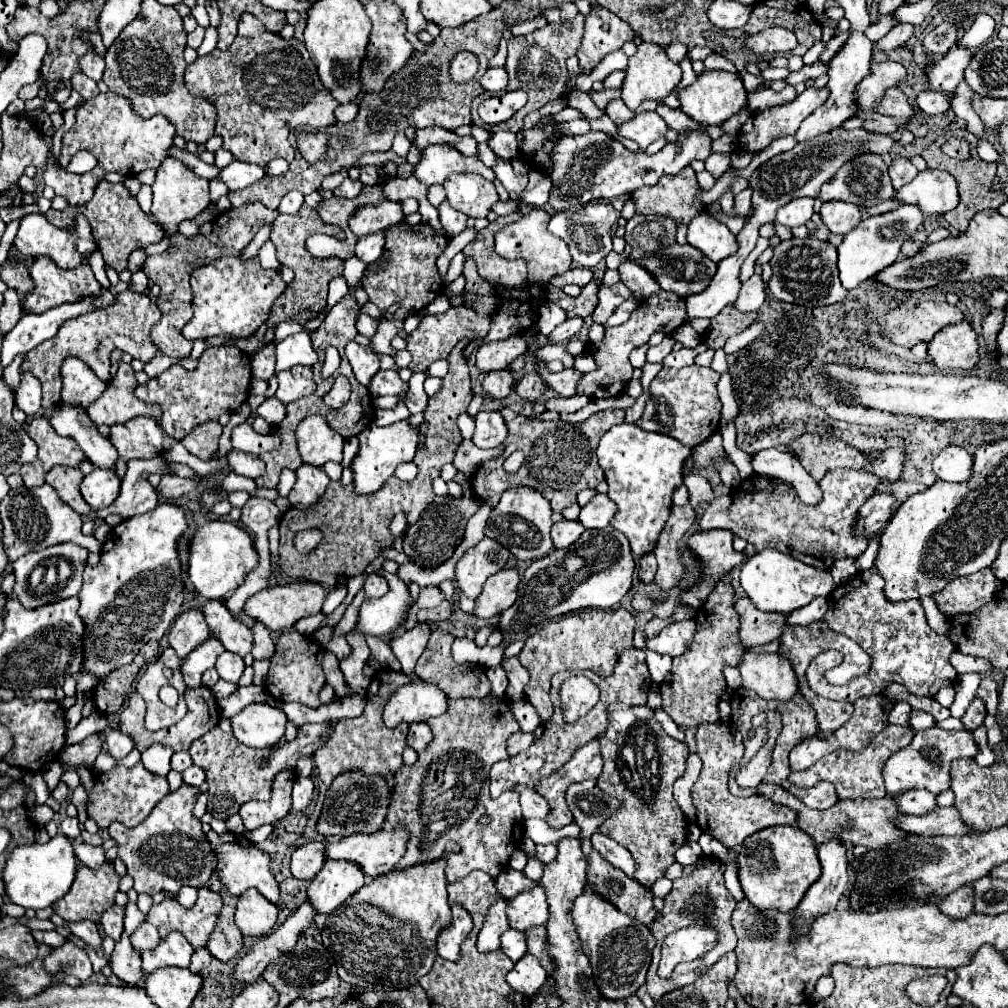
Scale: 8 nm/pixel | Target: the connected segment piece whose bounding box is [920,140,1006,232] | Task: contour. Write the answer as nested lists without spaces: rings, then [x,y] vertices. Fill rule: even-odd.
[[[938,140],[932,142],[928,148],[924,148],[920,156],[926,160],[928,168],[932,168],[932,170],[944,170],[944,172],[952,174],[954,180],[958,182],[958,196],[960,196],[958,206],[956,206],[954,210],[950,210],[950,212],[944,214],[944,220],[946,220],[950,226],[954,226],[958,232],[964,232],[964,230],[968,228],[970,218],[976,216],[978,212],[988,210],[988,208],[998,208],[1002,202],[1006,202],[1006,198],[1004,198],[1002,192],[994,192],[994,190],[992,190],[992,180],[994,180],[994,176],[996,176],[996,164],[988,164],[988,162],[984,162],[982,158],[978,158],[976,154],[972,154],[974,158],[970,158],[970,160],[950,160],[948,156],[944,156],[944,154],[940,152],[940,142],[938,142]],[[960,188],[968,188],[968,190],[960,194]]]

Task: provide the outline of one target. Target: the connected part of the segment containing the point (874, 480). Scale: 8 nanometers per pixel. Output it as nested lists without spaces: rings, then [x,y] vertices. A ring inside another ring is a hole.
[[[830,470],[822,480],[820,488],[824,498],[818,506],[806,506],[800,502],[797,492],[791,484],[774,490],[756,492],[754,496],[738,492],[736,496],[720,496],[708,502],[704,516],[700,518],[700,530],[730,530],[746,542],[754,544],[756,550],[776,548],[786,550],[792,556],[800,558],[806,564],[818,564],[820,568],[830,568],[834,558],[858,558],[868,540],[862,532],[854,532],[854,516],[858,516],[858,508],[866,502],[882,480],[878,476],[870,476],[870,472],[860,470]]]

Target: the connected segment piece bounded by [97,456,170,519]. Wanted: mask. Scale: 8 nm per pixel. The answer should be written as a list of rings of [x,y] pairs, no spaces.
[[[160,456],[152,460],[130,460],[130,468],[122,480],[122,490],[114,504],[97,511],[97,517],[105,519],[110,514],[120,514],[122,518],[132,518],[142,512],[150,512],[158,504],[154,488],[140,474],[170,474]]]

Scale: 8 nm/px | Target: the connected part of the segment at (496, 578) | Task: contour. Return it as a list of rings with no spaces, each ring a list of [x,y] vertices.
[[[504,568],[502,572],[490,576],[480,596],[476,598],[474,616],[488,620],[510,608],[516,600],[518,582],[520,582],[520,574],[516,568]]]

